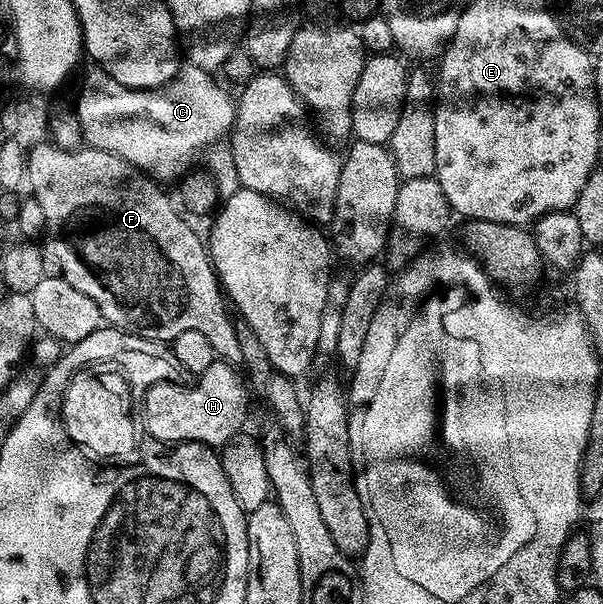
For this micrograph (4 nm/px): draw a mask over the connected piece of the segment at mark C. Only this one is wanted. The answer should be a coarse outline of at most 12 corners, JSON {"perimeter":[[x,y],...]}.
{"perimeter":[[190,63],[161,89],[91,67],[90,148],[182,178],[230,134],[236,102]]}

